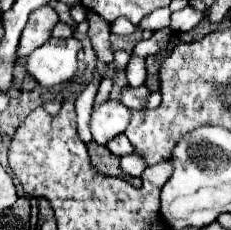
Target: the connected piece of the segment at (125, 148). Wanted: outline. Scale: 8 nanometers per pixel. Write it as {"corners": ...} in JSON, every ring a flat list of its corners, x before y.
{"corners":[[118,134,118,136,112,138,106,146,108,146,108,148,112,150,112,154,116,154,116,156,126,156,126,154,132,154,132,152,134,152,134,148,132,148,130,140,126,138,126,134]]}

